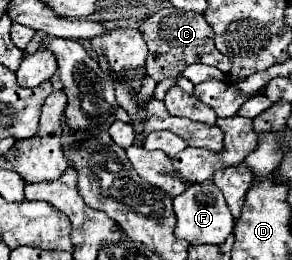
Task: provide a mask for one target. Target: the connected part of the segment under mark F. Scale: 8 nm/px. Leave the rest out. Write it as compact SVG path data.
M214 182L210 184L190 184L182 194L174 198L176 212L176 236L188 240L190 244L220 244L224 242L234 228L234 216Z

